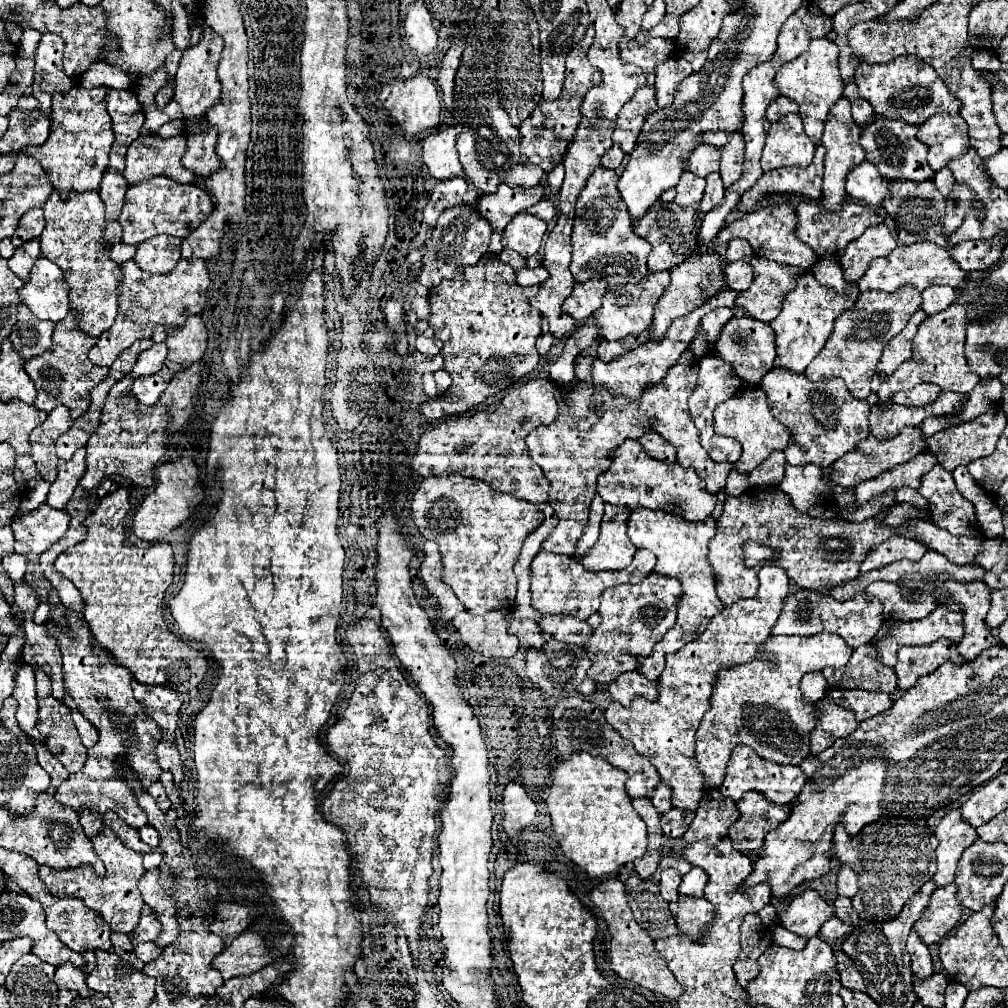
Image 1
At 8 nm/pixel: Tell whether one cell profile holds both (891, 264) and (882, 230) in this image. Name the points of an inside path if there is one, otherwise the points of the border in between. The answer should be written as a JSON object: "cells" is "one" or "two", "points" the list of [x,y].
{"cells":"two","points":[[856,283],[864,276],[864,273],[866,273],[868,267],[871,265],[872,259],[889,255],[898,246]]}

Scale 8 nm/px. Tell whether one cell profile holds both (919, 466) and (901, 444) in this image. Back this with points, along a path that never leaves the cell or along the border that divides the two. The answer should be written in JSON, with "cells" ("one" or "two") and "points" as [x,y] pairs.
{"cells":"two","points":[[855,488],[864,481],[875,479],[880,473],[888,471],[888,469],[892,469],[896,465],[911,461],[916,455],[927,450]]}

